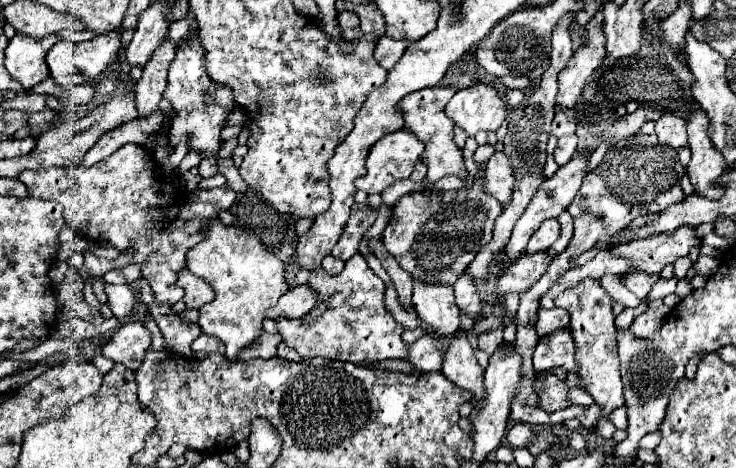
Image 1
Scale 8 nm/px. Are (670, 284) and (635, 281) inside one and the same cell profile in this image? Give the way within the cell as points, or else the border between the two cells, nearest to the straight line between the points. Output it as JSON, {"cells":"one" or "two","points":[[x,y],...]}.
{"cells":"two","points":[[647,297],[650,291],[652,290],[653,285],[656,283],[659,277]]}

